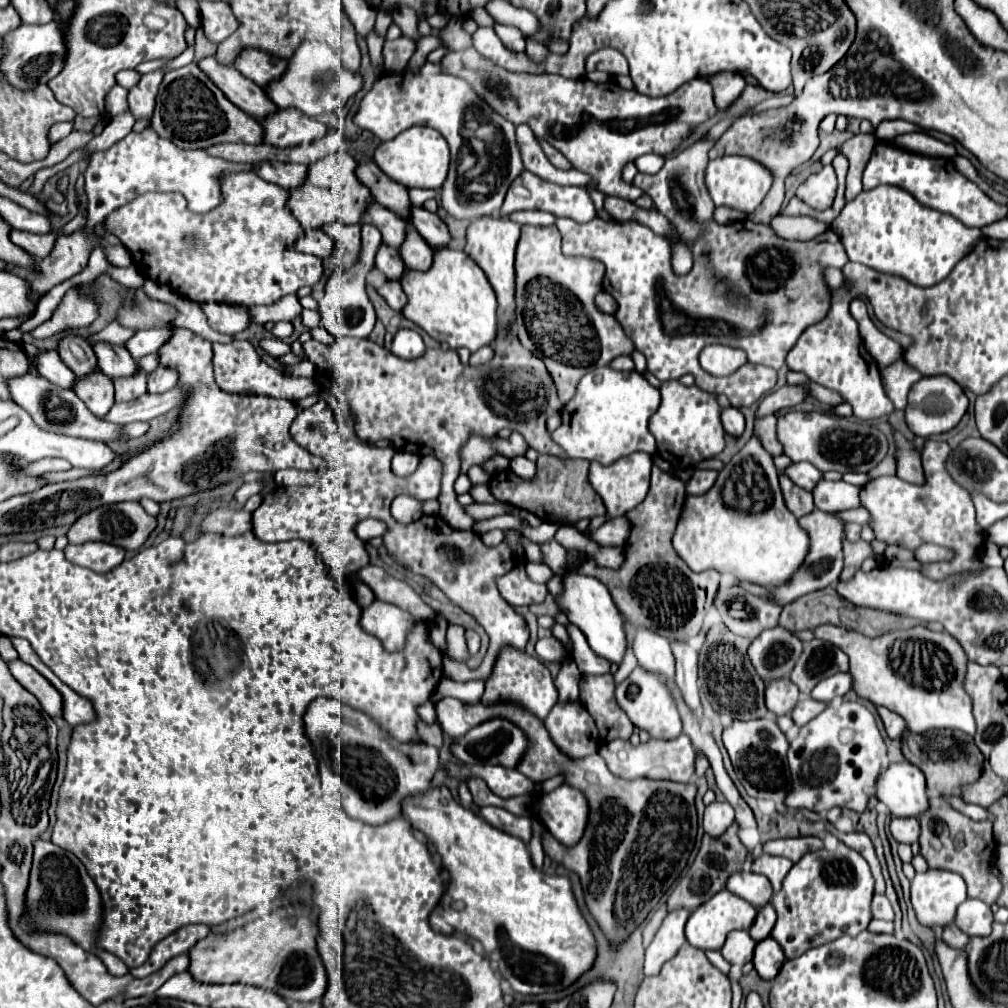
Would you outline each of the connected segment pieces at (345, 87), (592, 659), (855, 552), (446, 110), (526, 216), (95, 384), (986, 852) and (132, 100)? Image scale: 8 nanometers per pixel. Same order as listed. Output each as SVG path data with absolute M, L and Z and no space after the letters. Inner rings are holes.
M303 42L287 62L287 70L279 80L269 82L263 90L277 108L295 106L307 116L319 116L325 112L333 112L339 106L345 106L351 96L355 96L363 86L363 78L359 72L351 72L343 66L339 54L335 54L327 44L321 42Z
M573 624L567 626L567 632L569 632L569 638L573 642L573 660L577 662L581 674L607 674L609 662L589 648L583 632Z
M843 540L843 556L845 556L845 566L841 572L841 580L849 580L855 574L855 570L863 564L863 560L873 556L873 552L871 552L871 546L863 540L859 542Z
M425 64L421 72L413 74L411 70L405 70L401 74L385 74L381 76L373 88L367 92L367 96L361 100L359 112L355 114L353 122L359 128L365 128L373 132L379 140L391 140L399 132L411 128L411 126L429 126L441 132L441 136L447 140L451 150L451 164L449 174L441 186L441 206L447 210L449 216L457 220L479 220L487 216L489 202L503 202L507 188L511 182L521 174L523 162L519 162L519 148L515 142L515 126L507 122L505 118L499 118L461 78L451 78L449 74L441 72L439 64Z
M525 210L525 212L513 212L509 216L513 222L519 222L521 226L525 224L539 224L539 226L551 226L555 222L555 216L549 212L541 210Z
M93 370L85 378L77 378L73 382L73 392L95 416L107 414L113 406L113 380L101 370Z
M929 798L929 810L919 818L921 822L921 856L927 860L929 868L949 870L963 876L967 884L967 896L979 898L989 906L995 902L1001 890L999 878L989 872L989 858L995 850L993 840L993 824L991 822L975 822L965 814L951 808L943 798Z
M163 70L145 74L137 82L137 86L129 90L129 108L137 120L139 118L151 118L153 108L155 108L155 94L157 94L157 88L163 80L163 74L165 74Z

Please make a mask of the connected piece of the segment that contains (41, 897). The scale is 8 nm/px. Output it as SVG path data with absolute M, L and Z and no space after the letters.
M39 838L35 842L31 882L27 888L27 914L23 918L23 926L27 930L35 926L41 930L61 932L79 946L85 946L85 950L97 954L111 976L125 976L129 970L127 966L123 966L123 962L119 962L119 958L107 954L105 950L95 948L99 922L101 922L99 890L91 880L91 876L87 874L85 866L79 862L79 858L75 858L75 854Z

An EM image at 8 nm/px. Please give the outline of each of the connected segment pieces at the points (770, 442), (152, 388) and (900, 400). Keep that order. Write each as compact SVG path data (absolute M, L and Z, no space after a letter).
M773 414L765 416L765 418L757 418L755 420L755 428L753 428L753 434L759 438L761 446L771 454L771 456L779 456L781 454L781 446L775 438L775 422L777 418Z
M157 366L155 372L149 374L149 384L147 384L147 392L149 394L163 394L167 390L171 390L173 386L177 386L179 382L179 374L173 368L167 366Z
M898 360L881 372L881 378L893 406L897 410L903 410L907 406L907 392L921 378L921 374L915 372L911 366L907 366L907 362Z

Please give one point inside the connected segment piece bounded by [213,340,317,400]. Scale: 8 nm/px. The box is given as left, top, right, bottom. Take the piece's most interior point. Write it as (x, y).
(238, 367)

